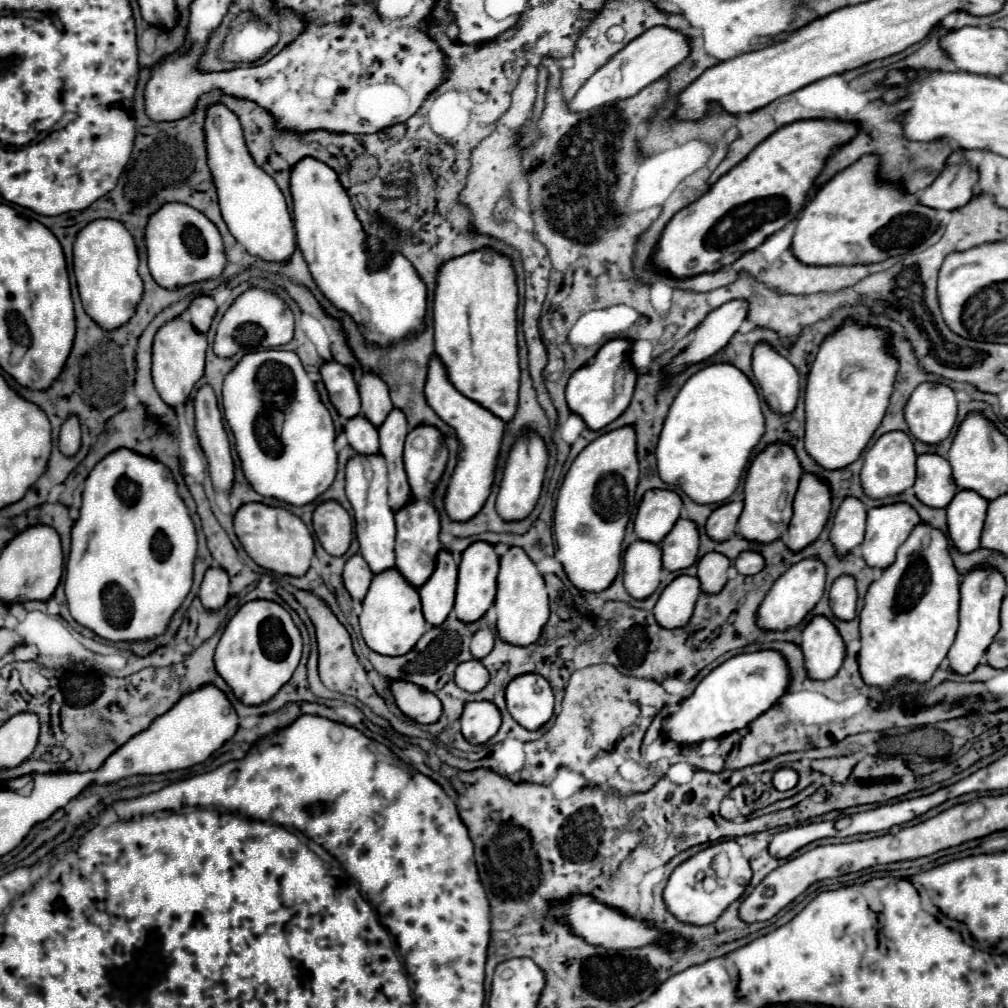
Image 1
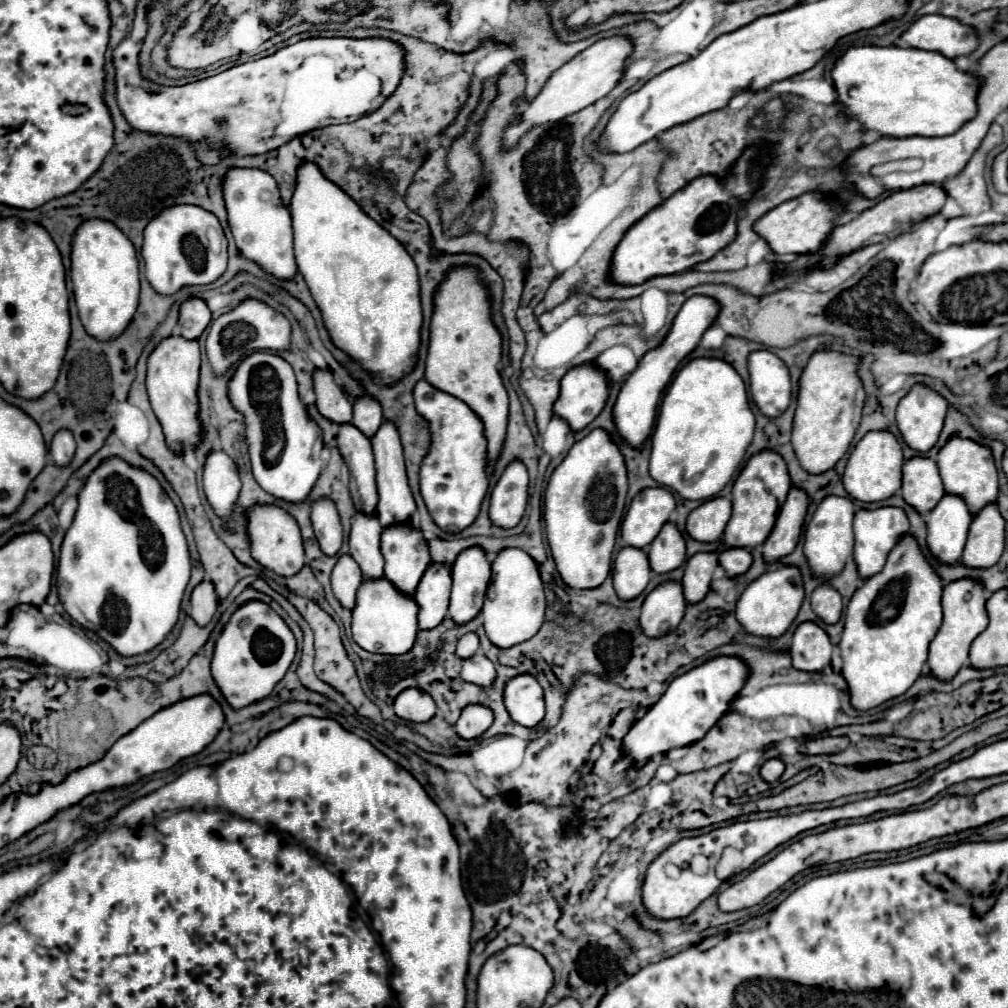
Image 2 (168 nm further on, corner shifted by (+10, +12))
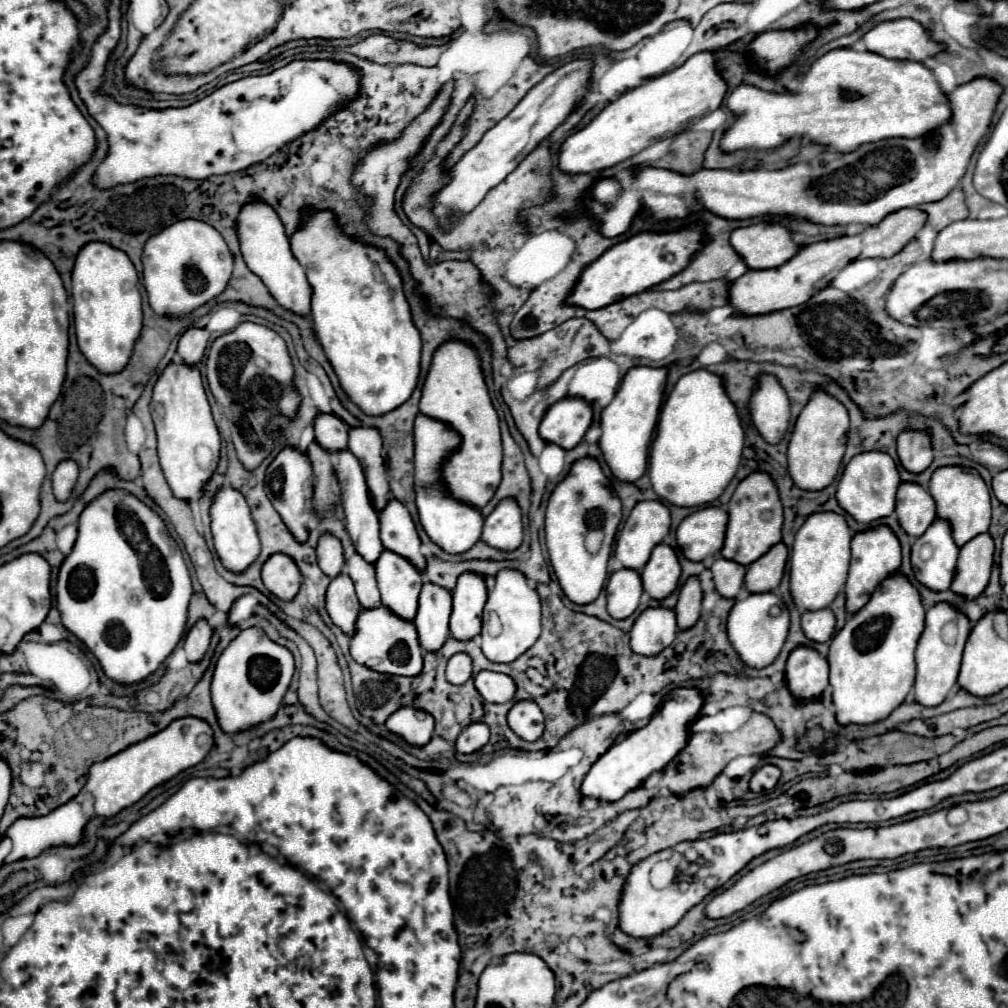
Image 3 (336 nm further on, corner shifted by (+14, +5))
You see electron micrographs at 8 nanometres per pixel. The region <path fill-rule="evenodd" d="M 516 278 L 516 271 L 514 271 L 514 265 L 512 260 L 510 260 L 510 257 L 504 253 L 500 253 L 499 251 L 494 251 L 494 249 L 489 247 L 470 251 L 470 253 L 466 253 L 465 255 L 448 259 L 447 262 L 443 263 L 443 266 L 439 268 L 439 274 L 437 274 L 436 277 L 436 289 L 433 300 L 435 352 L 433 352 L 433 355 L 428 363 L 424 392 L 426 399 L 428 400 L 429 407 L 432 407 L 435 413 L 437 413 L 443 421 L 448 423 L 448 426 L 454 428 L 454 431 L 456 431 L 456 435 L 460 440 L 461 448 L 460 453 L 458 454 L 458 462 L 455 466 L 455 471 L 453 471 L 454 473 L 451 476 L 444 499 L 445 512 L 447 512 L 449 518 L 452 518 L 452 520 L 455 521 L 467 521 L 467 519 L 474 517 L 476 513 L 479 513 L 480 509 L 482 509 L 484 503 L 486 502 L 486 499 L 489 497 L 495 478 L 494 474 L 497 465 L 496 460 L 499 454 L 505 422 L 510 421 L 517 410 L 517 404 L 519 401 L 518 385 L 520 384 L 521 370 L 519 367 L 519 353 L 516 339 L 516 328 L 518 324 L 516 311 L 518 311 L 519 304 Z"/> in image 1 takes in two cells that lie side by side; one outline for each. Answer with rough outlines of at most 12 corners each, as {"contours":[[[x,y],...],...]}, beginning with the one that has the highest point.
{"contours":[[[508,255],[443,263],[435,352],[504,422],[521,378]],[[433,352],[424,392],[460,440],[444,504],[467,521],[491,493],[505,422],[452,386]]]}

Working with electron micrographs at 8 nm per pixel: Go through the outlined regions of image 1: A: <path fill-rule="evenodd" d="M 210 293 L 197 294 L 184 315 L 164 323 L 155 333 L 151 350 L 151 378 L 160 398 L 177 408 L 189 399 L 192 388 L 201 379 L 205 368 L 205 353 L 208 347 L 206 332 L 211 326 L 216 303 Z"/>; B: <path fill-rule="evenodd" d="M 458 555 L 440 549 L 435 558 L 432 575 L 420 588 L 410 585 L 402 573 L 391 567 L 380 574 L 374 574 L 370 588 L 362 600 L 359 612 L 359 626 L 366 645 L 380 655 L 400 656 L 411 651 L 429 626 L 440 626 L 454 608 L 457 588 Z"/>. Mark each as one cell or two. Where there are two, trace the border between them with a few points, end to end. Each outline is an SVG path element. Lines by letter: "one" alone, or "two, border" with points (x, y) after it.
A: two, border (185, 316), (197, 330), (205, 334)
B: two, border (418, 588), (417, 592), (421, 611), (429, 625)

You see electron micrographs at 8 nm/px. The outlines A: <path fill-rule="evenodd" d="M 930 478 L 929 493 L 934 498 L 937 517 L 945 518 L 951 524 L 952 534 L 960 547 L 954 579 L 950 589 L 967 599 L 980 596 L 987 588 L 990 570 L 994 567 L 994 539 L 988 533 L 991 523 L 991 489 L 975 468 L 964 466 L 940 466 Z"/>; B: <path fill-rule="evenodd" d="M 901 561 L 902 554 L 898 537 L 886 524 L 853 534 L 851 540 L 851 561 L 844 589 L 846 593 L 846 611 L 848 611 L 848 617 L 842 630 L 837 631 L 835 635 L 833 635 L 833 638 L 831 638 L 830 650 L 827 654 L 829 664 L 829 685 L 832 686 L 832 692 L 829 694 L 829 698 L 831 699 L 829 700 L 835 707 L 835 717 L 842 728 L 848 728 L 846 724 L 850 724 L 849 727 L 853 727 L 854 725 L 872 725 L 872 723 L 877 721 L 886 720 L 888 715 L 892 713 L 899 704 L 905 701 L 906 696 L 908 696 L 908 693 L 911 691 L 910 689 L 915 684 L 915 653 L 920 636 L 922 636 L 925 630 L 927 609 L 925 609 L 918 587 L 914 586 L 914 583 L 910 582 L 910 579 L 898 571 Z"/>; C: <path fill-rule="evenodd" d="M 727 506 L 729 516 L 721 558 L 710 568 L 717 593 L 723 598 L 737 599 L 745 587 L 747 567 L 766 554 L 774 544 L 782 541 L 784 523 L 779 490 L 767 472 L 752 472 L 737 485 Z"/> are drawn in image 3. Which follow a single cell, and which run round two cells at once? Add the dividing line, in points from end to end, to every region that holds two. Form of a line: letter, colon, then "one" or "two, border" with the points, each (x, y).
A: two, border (987, 532), (983, 531), (974, 535), (960, 547)
B: two, border (897, 571), (887, 574), (875, 586), (863, 605), (848, 616)
C: two, border (722, 557), (733, 559), (746, 567)

